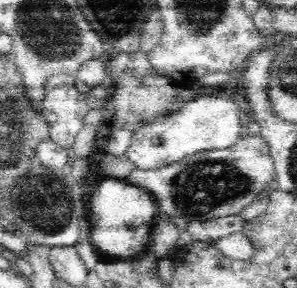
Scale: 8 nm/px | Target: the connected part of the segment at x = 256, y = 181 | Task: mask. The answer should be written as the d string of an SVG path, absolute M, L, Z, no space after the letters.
M247 131L245 136L239 134L231 148L198 152L162 170L135 170L127 182L143 188L155 199L160 216L183 217L188 222L239 215L269 186L274 186L272 192L277 190L275 162L267 141L261 133Z

